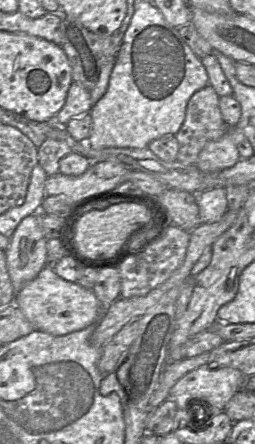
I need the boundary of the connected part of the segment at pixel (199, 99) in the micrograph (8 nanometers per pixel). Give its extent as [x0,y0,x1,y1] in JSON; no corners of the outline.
[175,84,227,165]

